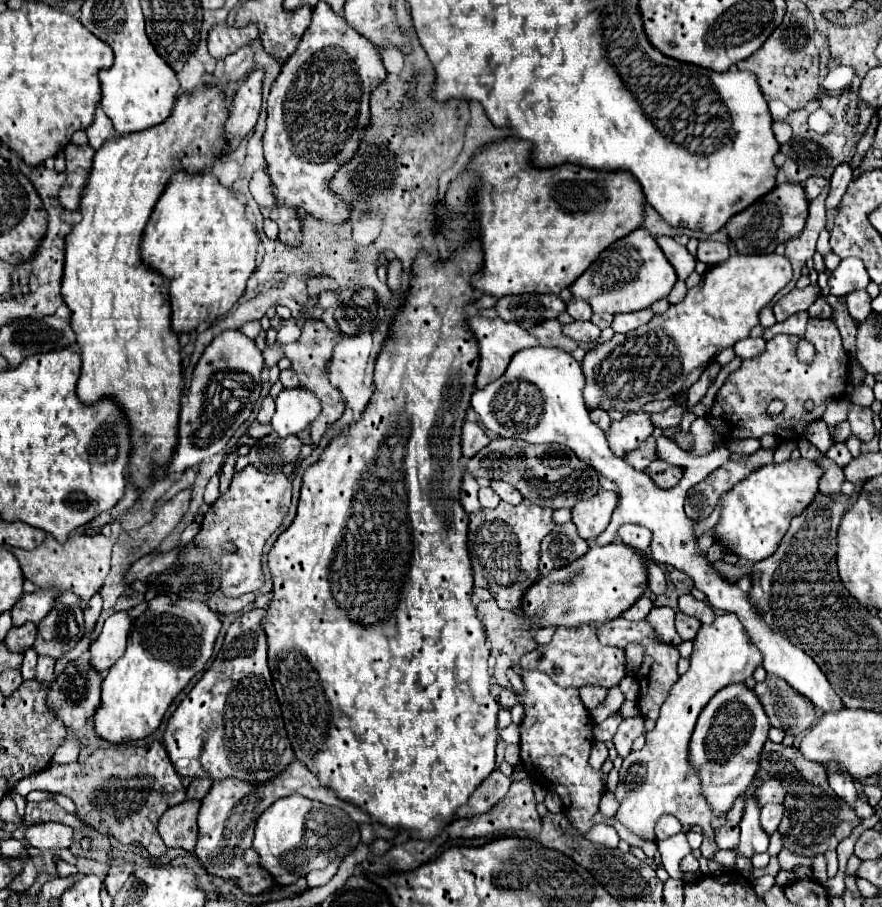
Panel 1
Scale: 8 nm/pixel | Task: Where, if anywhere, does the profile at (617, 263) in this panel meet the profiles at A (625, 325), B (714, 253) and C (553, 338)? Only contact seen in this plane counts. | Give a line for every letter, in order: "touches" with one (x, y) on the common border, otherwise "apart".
A: touches (632, 312)
B: apart
C: apart

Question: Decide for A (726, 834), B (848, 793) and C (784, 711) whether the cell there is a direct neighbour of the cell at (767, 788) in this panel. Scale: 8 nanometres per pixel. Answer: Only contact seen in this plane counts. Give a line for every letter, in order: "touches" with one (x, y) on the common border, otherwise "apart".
A: apart
B: apart
C: apart

